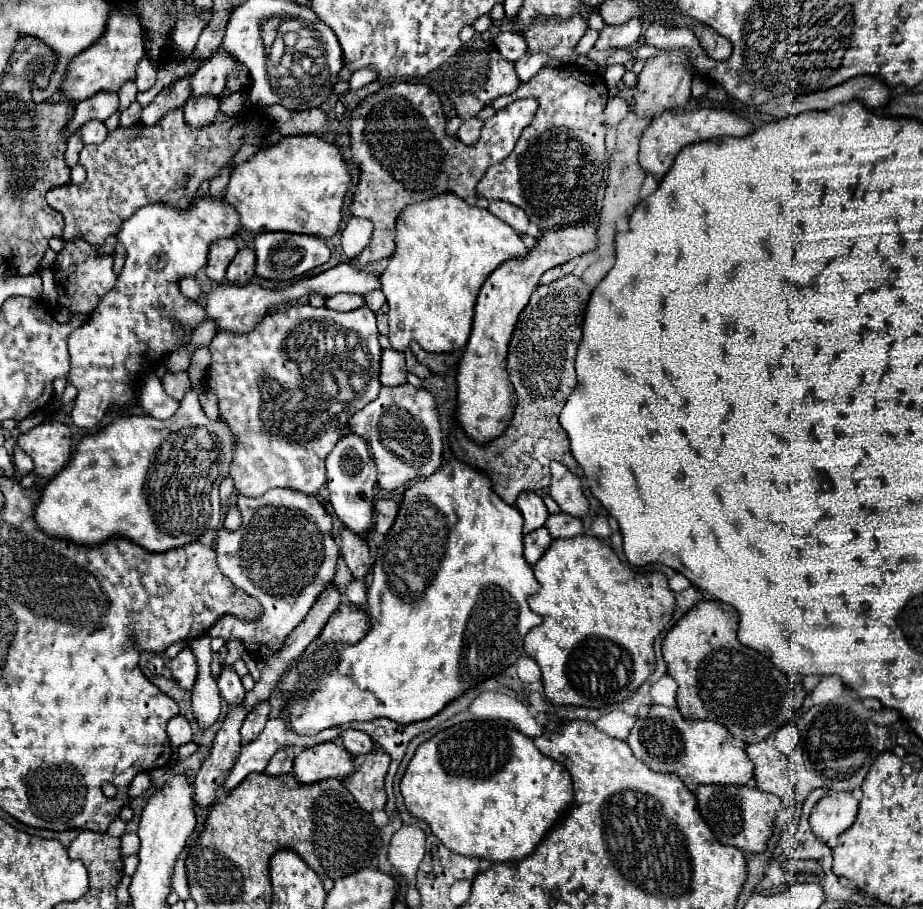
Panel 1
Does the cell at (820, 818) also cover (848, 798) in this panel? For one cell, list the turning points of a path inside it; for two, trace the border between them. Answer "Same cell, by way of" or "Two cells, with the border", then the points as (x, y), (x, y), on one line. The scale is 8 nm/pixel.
Same cell, by way of (838, 822)

